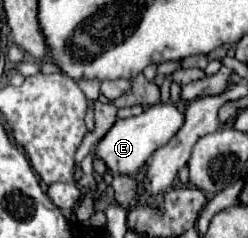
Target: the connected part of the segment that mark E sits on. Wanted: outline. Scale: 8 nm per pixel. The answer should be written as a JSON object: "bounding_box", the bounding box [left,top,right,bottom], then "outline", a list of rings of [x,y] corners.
{"bounding_box":[94,102,184,174],"outline":[[[158,102],[154,106],[148,106],[138,116],[116,120],[112,128],[104,134],[104,138],[94,146],[94,154],[114,174],[136,174],[152,156],[152,152],[164,146],[178,132],[182,124],[184,124],[184,114],[174,104]]]}

